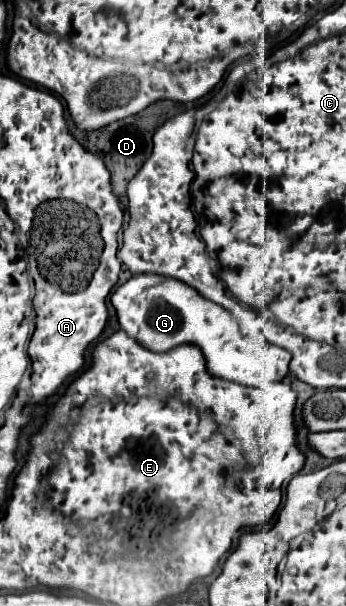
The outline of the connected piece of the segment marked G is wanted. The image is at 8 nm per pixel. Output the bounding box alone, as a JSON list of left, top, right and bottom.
[110,274,290,388]

